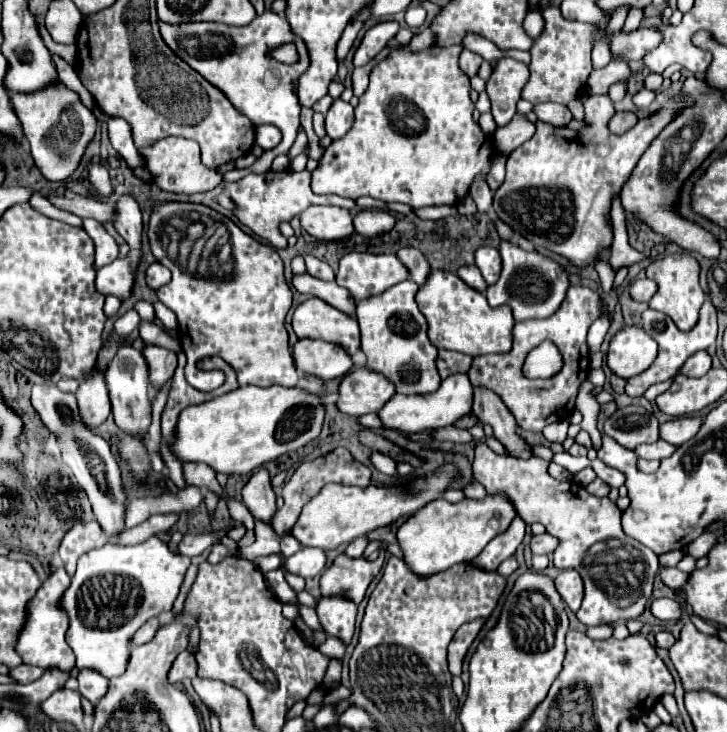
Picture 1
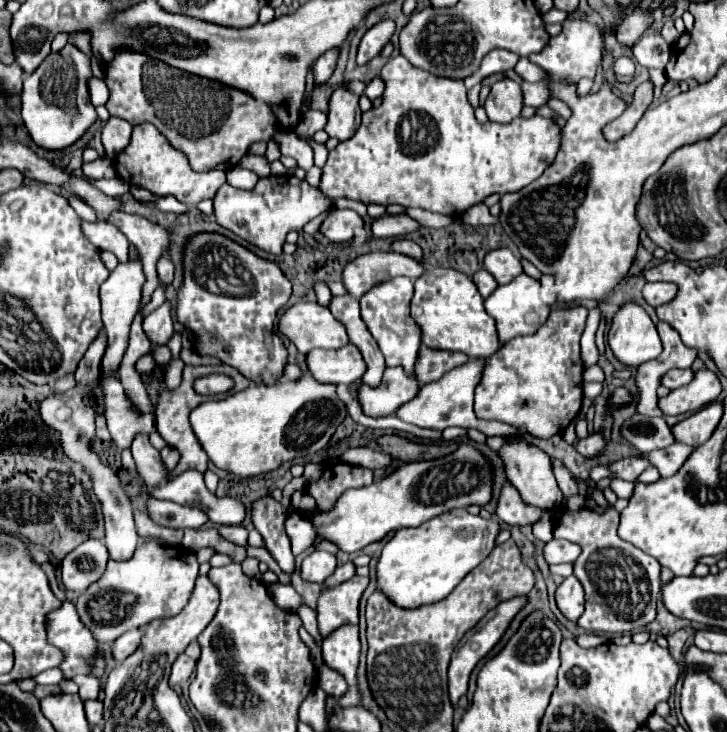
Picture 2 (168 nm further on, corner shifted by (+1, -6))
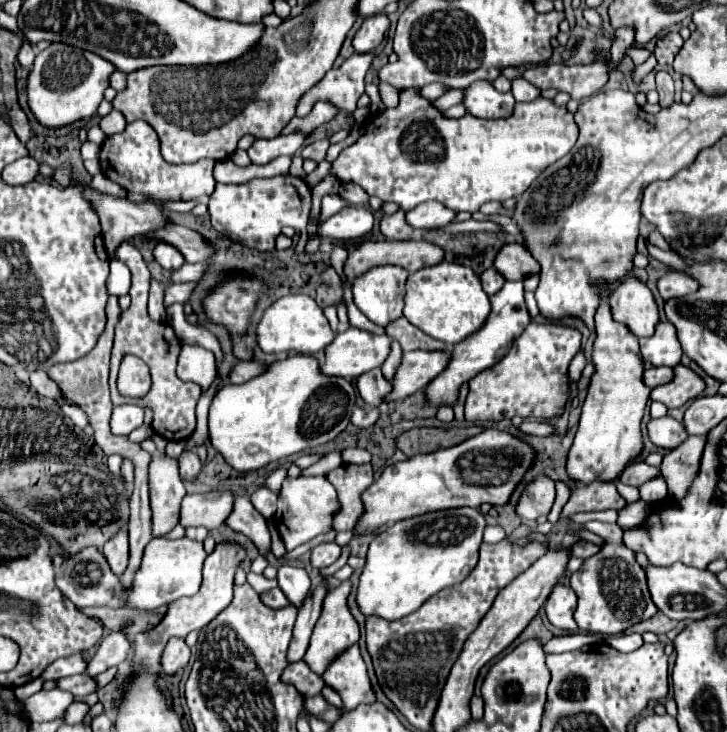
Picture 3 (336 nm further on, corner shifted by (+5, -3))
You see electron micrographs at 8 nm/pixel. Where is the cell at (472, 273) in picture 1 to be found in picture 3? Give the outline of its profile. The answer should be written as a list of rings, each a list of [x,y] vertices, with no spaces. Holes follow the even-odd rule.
[[[494,267],[486,269],[486,271],[480,275],[480,279],[482,279],[482,287],[484,287],[484,291],[486,291],[488,295],[498,293],[498,291],[504,287],[504,283],[506,283],[506,279],[504,279]]]

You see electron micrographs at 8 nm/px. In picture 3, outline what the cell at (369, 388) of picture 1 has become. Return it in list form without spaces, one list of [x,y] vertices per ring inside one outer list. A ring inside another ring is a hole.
[[[408,351],[404,353],[402,365],[396,371],[396,377],[392,381],[394,391],[390,393],[390,401],[406,399],[412,393],[424,389],[436,375],[444,371],[444,365],[448,365],[450,351]]]

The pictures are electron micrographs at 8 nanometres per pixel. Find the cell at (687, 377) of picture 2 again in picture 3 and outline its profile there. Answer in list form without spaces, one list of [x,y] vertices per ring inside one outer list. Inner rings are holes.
[[[646,367],[644,371],[644,383],[654,389],[658,385],[664,385],[672,379],[672,369],[670,367]]]

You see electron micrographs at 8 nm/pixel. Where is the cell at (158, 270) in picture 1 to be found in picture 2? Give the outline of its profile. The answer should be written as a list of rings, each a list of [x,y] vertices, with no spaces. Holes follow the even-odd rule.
[[[168,258],[158,260],[158,278],[162,284],[170,284],[174,280],[174,266]]]

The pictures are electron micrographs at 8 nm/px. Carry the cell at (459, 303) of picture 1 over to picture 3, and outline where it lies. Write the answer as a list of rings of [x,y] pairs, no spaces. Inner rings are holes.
[[[442,261],[434,267],[410,273],[404,295],[404,317],[430,337],[456,345],[470,333],[482,327],[490,313],[490,299],[480,285],[480,277],[458,263]]]

